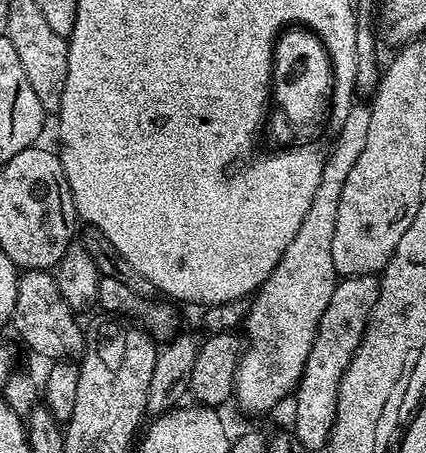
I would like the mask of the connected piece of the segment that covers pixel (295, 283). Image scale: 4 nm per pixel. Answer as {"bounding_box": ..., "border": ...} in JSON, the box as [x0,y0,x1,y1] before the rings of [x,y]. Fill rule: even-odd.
{"bounding_box":[233,103,370,413],"border":[[[355,103],[348,111],[347,117],[342,125],[337,126],[336,133],[338,138],[334,141],[334,150],[331,151],[322,163],[322,174],[320,175],[320,187],[316,187],[316,195],[312,195],[312,204],[308,206],[308,211],[304,214],[304,223],[300,223],[300,231],[296,231],[296,235],[292,238],[292,243],[288,243],[288,251],[284,251],[284,255],[280,259],[280,263],[276,263],[276,267],[271,273],[267,273],[266,281],[253,294],[250,301],[250,309],[244,315],[244,326],[246,325],[246,337],[244,333],[244,348],[242,355],[238,359],[238,370],[234,376],[234,392],[233,400],[238,400],[238,405],[246,413],[266,413],[269,409],[274,409],[282,400],[289,398],[294,390],[298,388],[298,381],[302,378],[304,371],[304,363],[308,363],[308,351],[312,351],[312,343],[316,339],[316,327],[320,315],[324,315],[324,307],[328,307],[328,299],[332,299],[332,291],[337,287],[340,280],[336,267],[332,263],[332,231],[336,231],[336,211],[340,208],[340,195],[344,191],[344,182],[348,179],[348,171],[352,171],[352,166],[356,163],[356,159],[360,159],[360,151],[364,151],[364,142],[368,139],[368,123],[370,122],[370,107],[366,103]]]}

